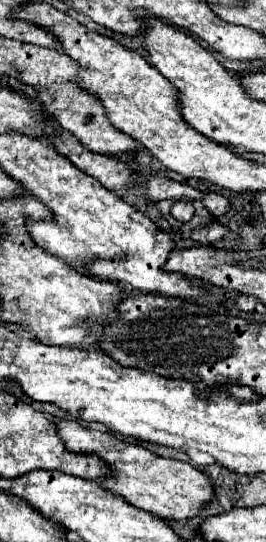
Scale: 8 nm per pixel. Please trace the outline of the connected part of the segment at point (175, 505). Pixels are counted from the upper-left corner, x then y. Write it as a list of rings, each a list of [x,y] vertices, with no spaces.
[[[54,418],[54,422],[58,424],[58,434],[68,446],[68,450],[86,452],[86,454],[94,452],[104,462],[116,468],[118,472],[116,478],[104,480],[102,486],[120,494],[122,498],[126,498],[126,502],[130,502],[136,508],[158,514],[164,520],[172,518],[176,522],[182,522],[182,520],[196,518],[202,512],[202,508],[206,508],[210,502],[216,500],[216,490],[212,480],[200,470],[196,470],[192,464],[160,458],[134,442],[124,442],[110,432],[96,432],[96,430],[84,428],[74,420]]]

